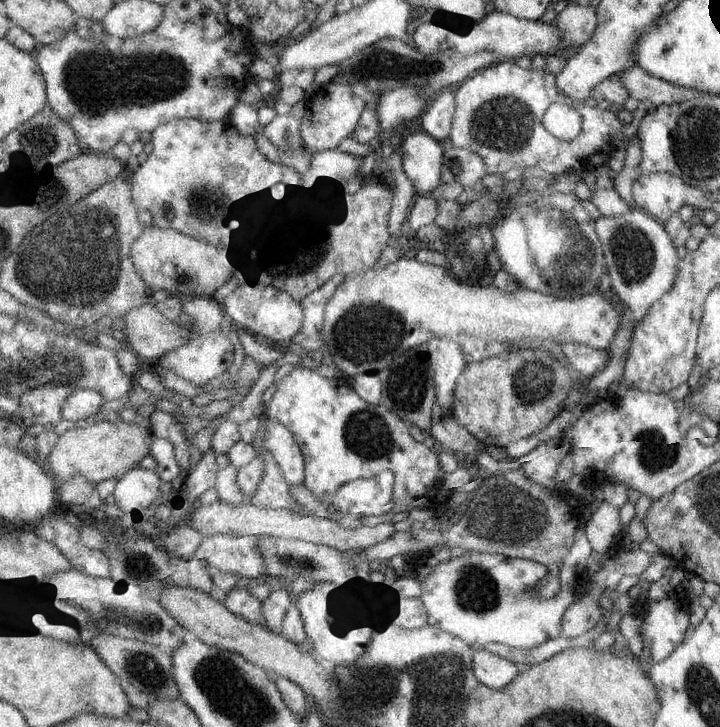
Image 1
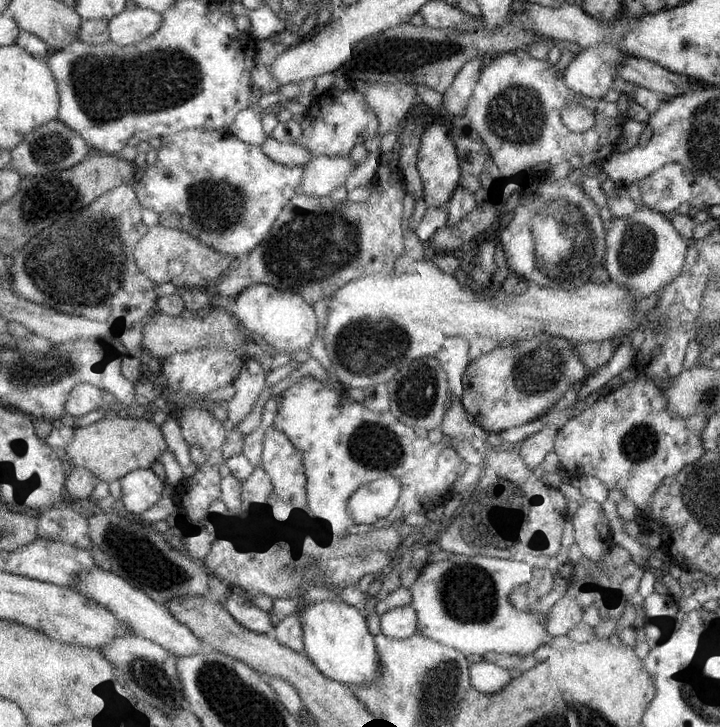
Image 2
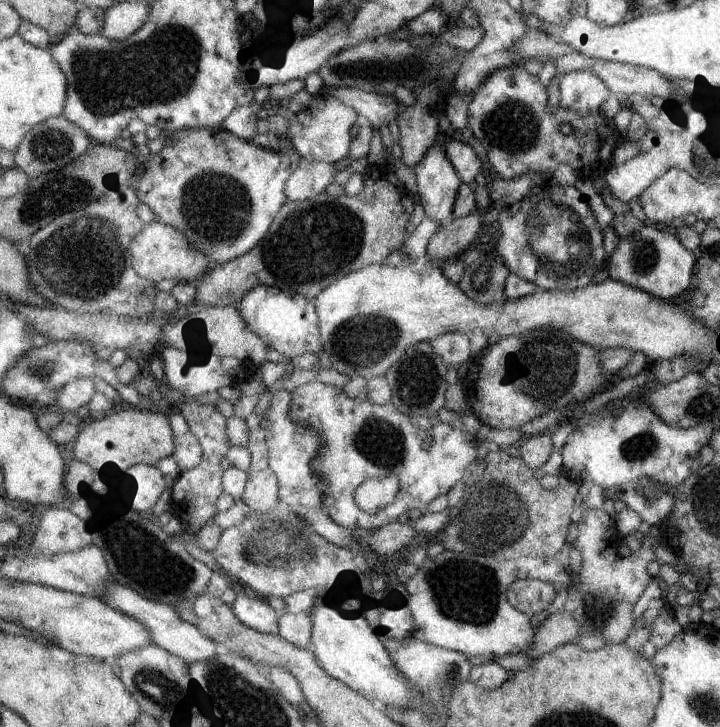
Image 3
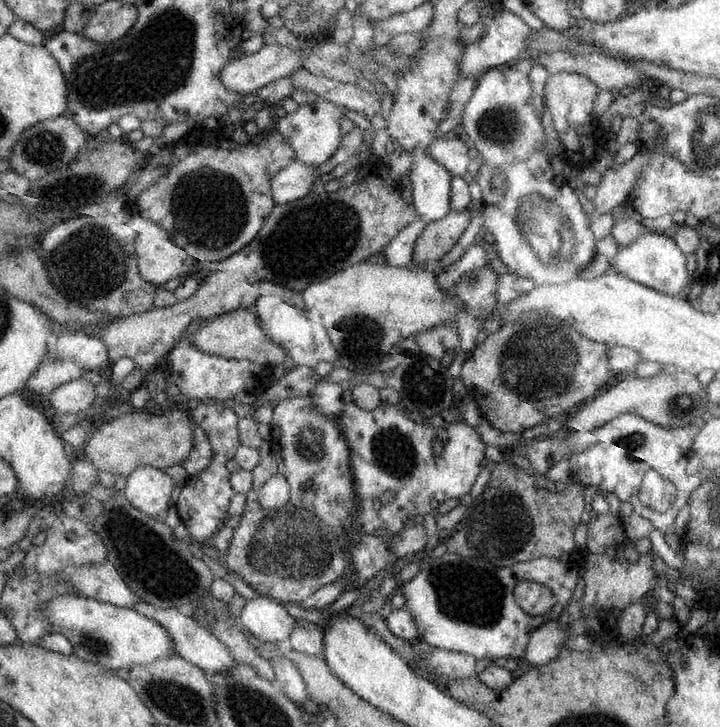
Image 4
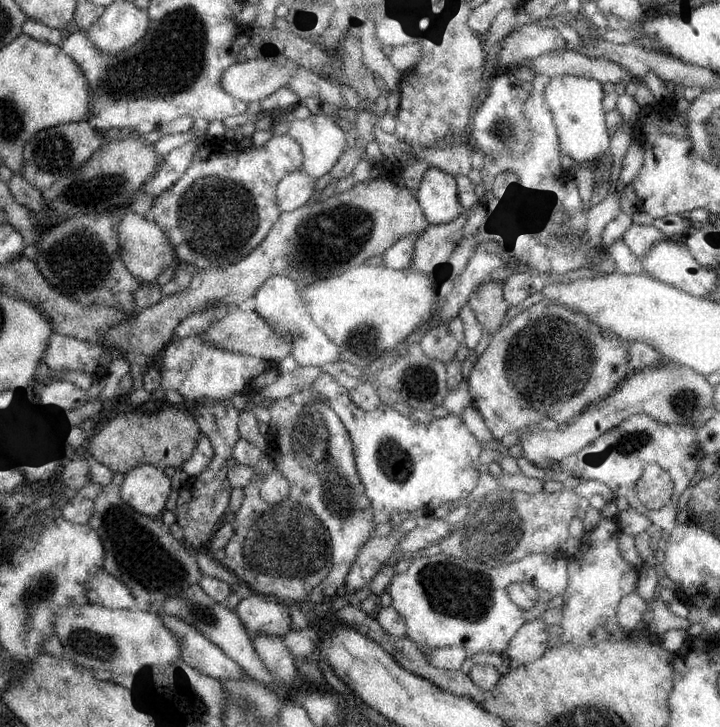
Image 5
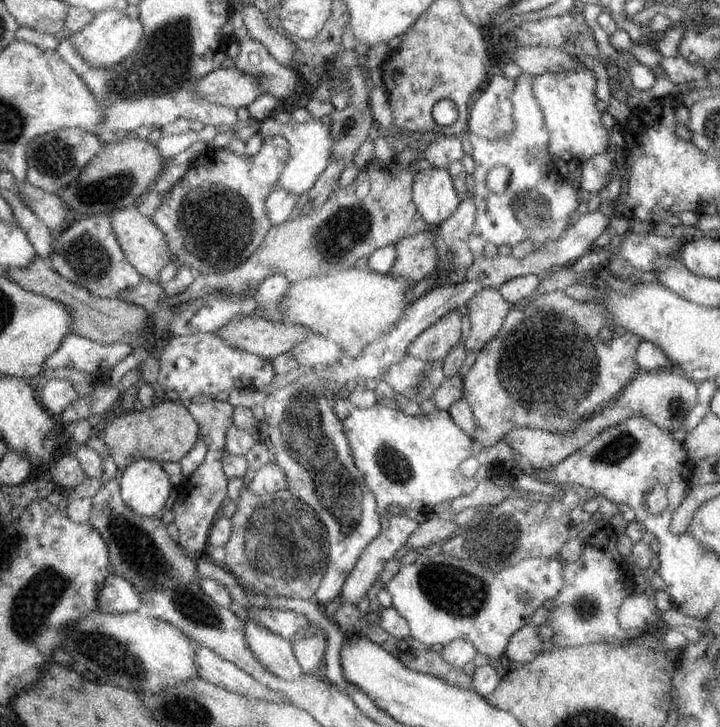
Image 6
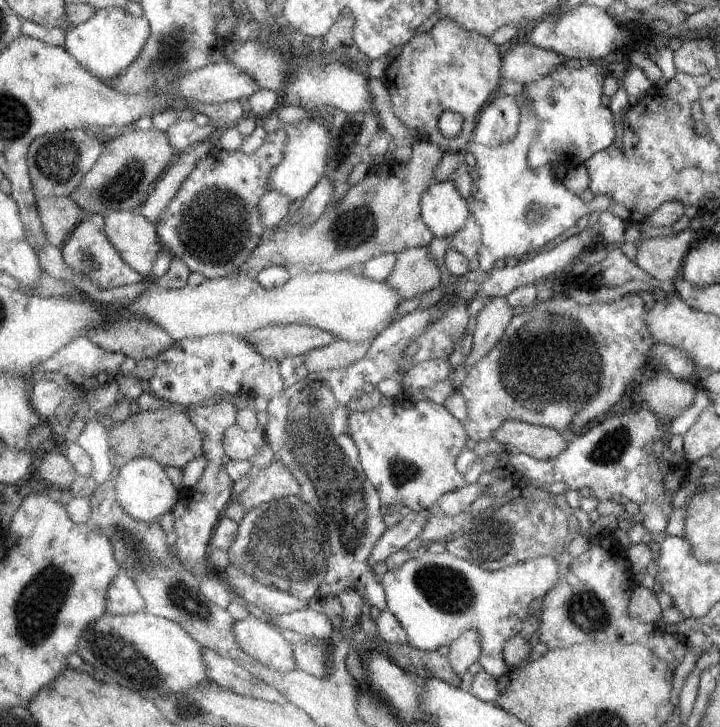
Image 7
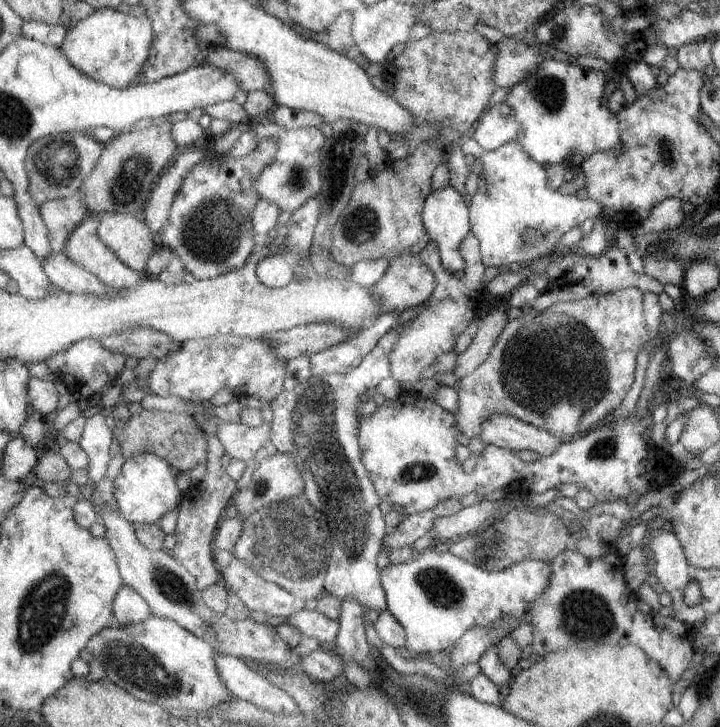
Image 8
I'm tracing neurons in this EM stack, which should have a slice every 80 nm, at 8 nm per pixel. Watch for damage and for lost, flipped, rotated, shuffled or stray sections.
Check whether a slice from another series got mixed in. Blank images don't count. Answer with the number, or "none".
none

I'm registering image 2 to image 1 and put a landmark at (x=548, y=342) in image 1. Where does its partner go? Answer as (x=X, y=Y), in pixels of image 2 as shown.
(x=549, y=338)

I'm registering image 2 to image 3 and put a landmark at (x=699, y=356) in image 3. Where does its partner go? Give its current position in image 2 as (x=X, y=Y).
(x=696, y=348)

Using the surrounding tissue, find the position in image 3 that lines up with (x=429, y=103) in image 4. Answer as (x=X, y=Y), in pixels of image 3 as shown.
(x=436, y=106)

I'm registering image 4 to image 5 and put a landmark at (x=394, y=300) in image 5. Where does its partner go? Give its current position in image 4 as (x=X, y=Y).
(x=387, y=299)

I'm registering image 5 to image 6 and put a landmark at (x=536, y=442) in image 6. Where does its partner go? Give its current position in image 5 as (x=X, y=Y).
(x=539, y=438)

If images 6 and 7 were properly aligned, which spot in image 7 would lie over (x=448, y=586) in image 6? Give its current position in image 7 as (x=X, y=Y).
(x=447, y=586)

